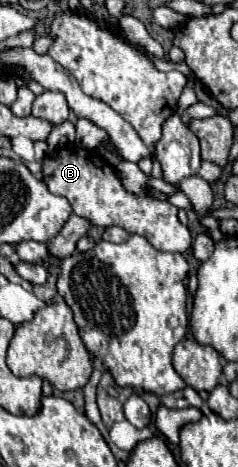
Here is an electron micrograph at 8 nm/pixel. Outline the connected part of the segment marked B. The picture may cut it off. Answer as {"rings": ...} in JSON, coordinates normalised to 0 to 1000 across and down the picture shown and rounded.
{"rings":[[[336,315],[261,319],[227,332],[185,336],[176,370],[210,413],[277,422],[311,456],[345,469],[370,469],[403,486],[496,482],[538,499],[613,507],[639,529],[706,542],[773,542],[807,525],[798,495],[748,473],[748,448],[723,435],[538,413],[513,400],[471,353],[403,323],[361,323]]]}

